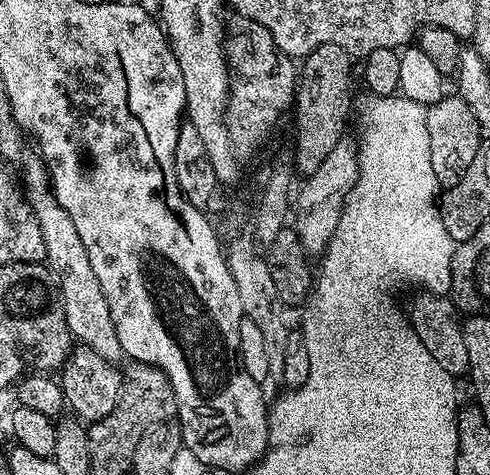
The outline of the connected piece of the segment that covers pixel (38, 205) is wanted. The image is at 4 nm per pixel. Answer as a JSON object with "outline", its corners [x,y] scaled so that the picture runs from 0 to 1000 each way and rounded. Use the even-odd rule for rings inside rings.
{"outline":[[[51,326],[45,337],[45,347],[49,345],[45,402],[49,419],[57,423],[78,459],[78,476],[86,484],[86,509],[94,509],[90,528],[94,564],[122,611],[122,634],[131,646],[139,691],[169,731],[192,737],[192,745],[208,745],[208,754],[218,758],[243,760],[253,749],[253,739],[241,720],[241,695],[233,686],[233,669],[224,669],[224,644],[216,636],[216,619],[208,619],[208,602],[200,602],[200,577],[192,577],[192,560],[184,560],[184,535],[176,535],[176,518],[167,518],[167,501],[159,501],[159,484],[151,478],[151,467],[143,467],[143,451],[127,442],[118,417],[106,404],[106,373],[98,368],[98,352],[90,347],[80,326],[55,328]]]}

